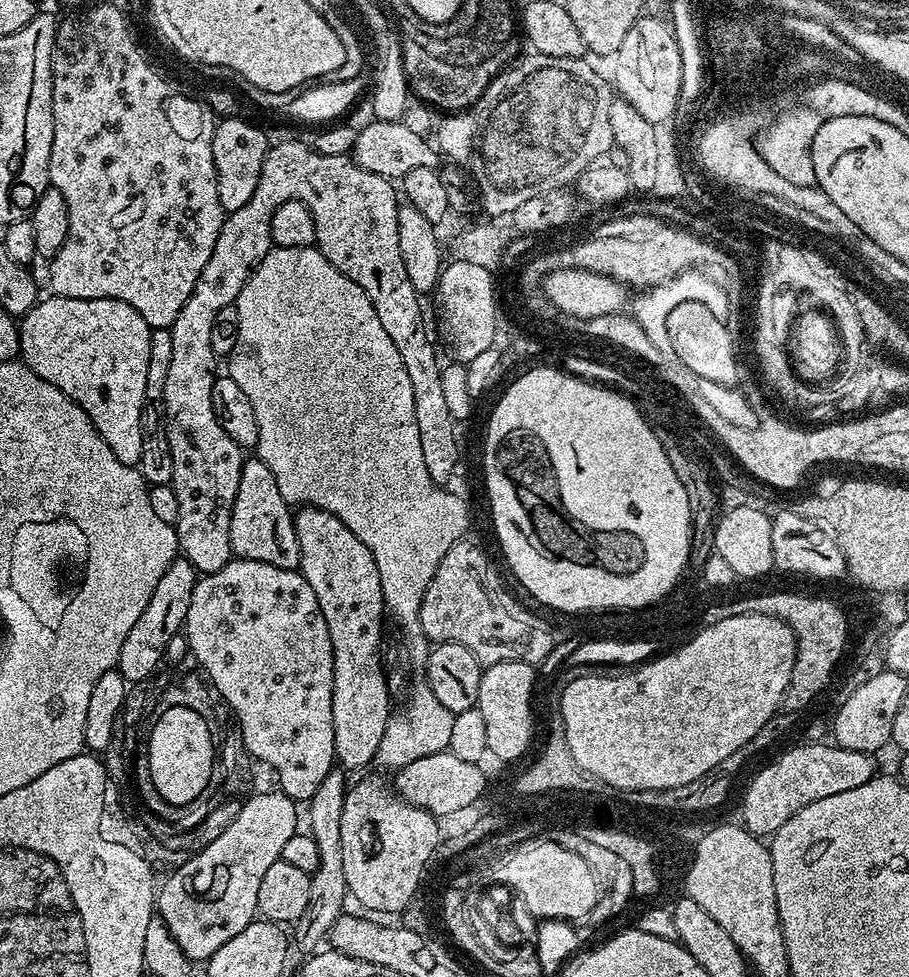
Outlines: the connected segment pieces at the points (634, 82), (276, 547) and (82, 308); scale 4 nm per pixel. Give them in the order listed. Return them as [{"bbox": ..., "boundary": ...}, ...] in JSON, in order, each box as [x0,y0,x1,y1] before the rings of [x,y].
[{"bbox":[614,14,683,126],"boundary":[[[648,14],[641,15],[614,55],[615,91],[627,104],[634,106],[634,110],[638,110],[642,118],[657,126],[663,126],[666,122],[668,124],[673,119],[683,80],[682,54],[679,52],[673,25],[665,20],[659,20],[658,17]]]},{"bbox":[230,458,300,570],"boundary":[[[258,458],[245,459],[238,478],[238,492],[230,514],[230,546],[233,557],[242,560],[266,562],[270,566],[293,570],[300,567],[293,509],[282,498],[282,490],[278,490],[270,466]]]},{"bbox":[19,297,154,465],"boundary":[[[49,297],[19,321],[22,363],[82,406],[118,462],[139,465],[145,459],[144,395],[148,392],[148,367],[154,363],[153,329],[134,306],[121,300]]]}]

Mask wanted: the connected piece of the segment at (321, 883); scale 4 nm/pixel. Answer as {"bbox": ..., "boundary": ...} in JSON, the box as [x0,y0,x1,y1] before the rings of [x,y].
{"bbox":[294,770,349,958],"boundary":[[[340,770],[328,771],[322,778],[322,784],[318,790],[314,790],[312,799],[307,801],[308,828],[312,840],[318,846],[318,858],[320,866],[311,873],[310,902],[306,902],[306,910],[294,922],[296,928],[296,940],[294,936],[294,948],[301,952],[301,957],[307,958],[319,951],[320,944],[329,939],[332,927],[337,918],[345,911],[344,896],[349,895],[346,886],[346,874],[342,874],[342,806],[344,805],[344,784],[345,773]]]}

